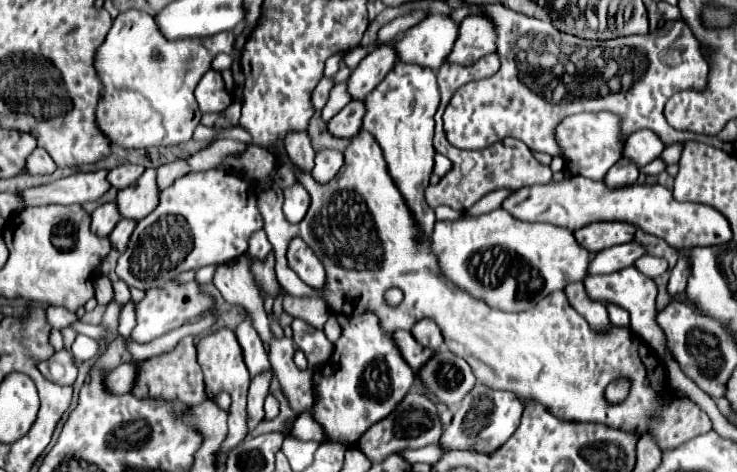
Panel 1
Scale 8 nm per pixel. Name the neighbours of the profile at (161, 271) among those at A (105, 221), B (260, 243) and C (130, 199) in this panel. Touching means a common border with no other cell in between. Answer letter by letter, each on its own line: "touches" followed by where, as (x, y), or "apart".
A: apart
B: touches (250, 237)
C: touches (152, 209)

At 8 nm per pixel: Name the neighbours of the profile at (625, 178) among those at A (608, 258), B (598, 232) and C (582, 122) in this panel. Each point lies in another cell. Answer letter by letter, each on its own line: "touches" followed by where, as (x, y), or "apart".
A: apart
B: apart
C: touches (610, 167)

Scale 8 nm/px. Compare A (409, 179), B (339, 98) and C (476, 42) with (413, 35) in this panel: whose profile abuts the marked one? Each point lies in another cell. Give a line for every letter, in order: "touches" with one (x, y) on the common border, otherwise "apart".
A: touches (417, 65)
B: apart
C: touches (454, 42)

